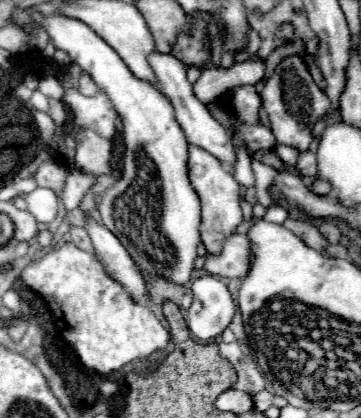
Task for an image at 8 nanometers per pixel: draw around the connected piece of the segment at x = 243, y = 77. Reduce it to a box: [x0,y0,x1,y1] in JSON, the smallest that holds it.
[194,58,266,104]

